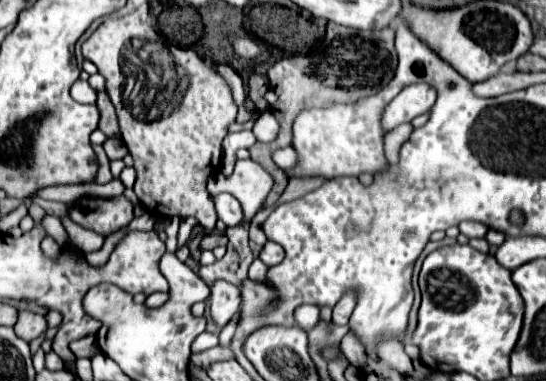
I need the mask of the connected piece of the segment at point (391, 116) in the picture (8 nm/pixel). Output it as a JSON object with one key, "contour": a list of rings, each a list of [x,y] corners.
{"contour":[[[418,83],[418,85],[410,85],[404,91],[400,91],[400,95],[386,107],[384,111],[384,131],[394,129],[400,123],[408,123],[414,117],[428,113],[432,109],[432,105],[436,103],[436,89],[426,85],[426,83]]]}

